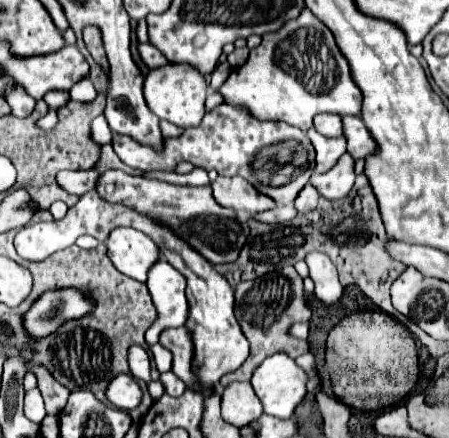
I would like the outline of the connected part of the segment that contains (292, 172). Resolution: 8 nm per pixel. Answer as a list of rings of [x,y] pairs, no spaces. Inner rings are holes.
[[[226,103],[206,113],[198,127],[186,129],[180,137],[164,139],[164,149],[158,153],[152,147],[132,141],[132,137],[114,135],[112,145],[118,157],[136,171],[174,171],[180,161],[190,161],[206,171],[216,169],[218,175],[244,177],[260,193],[272,197],[276,205],[292,205],[296,195],[310,181],[316,165],[314,147],[302,129],[280,121],[256,121],[244,109]]]

